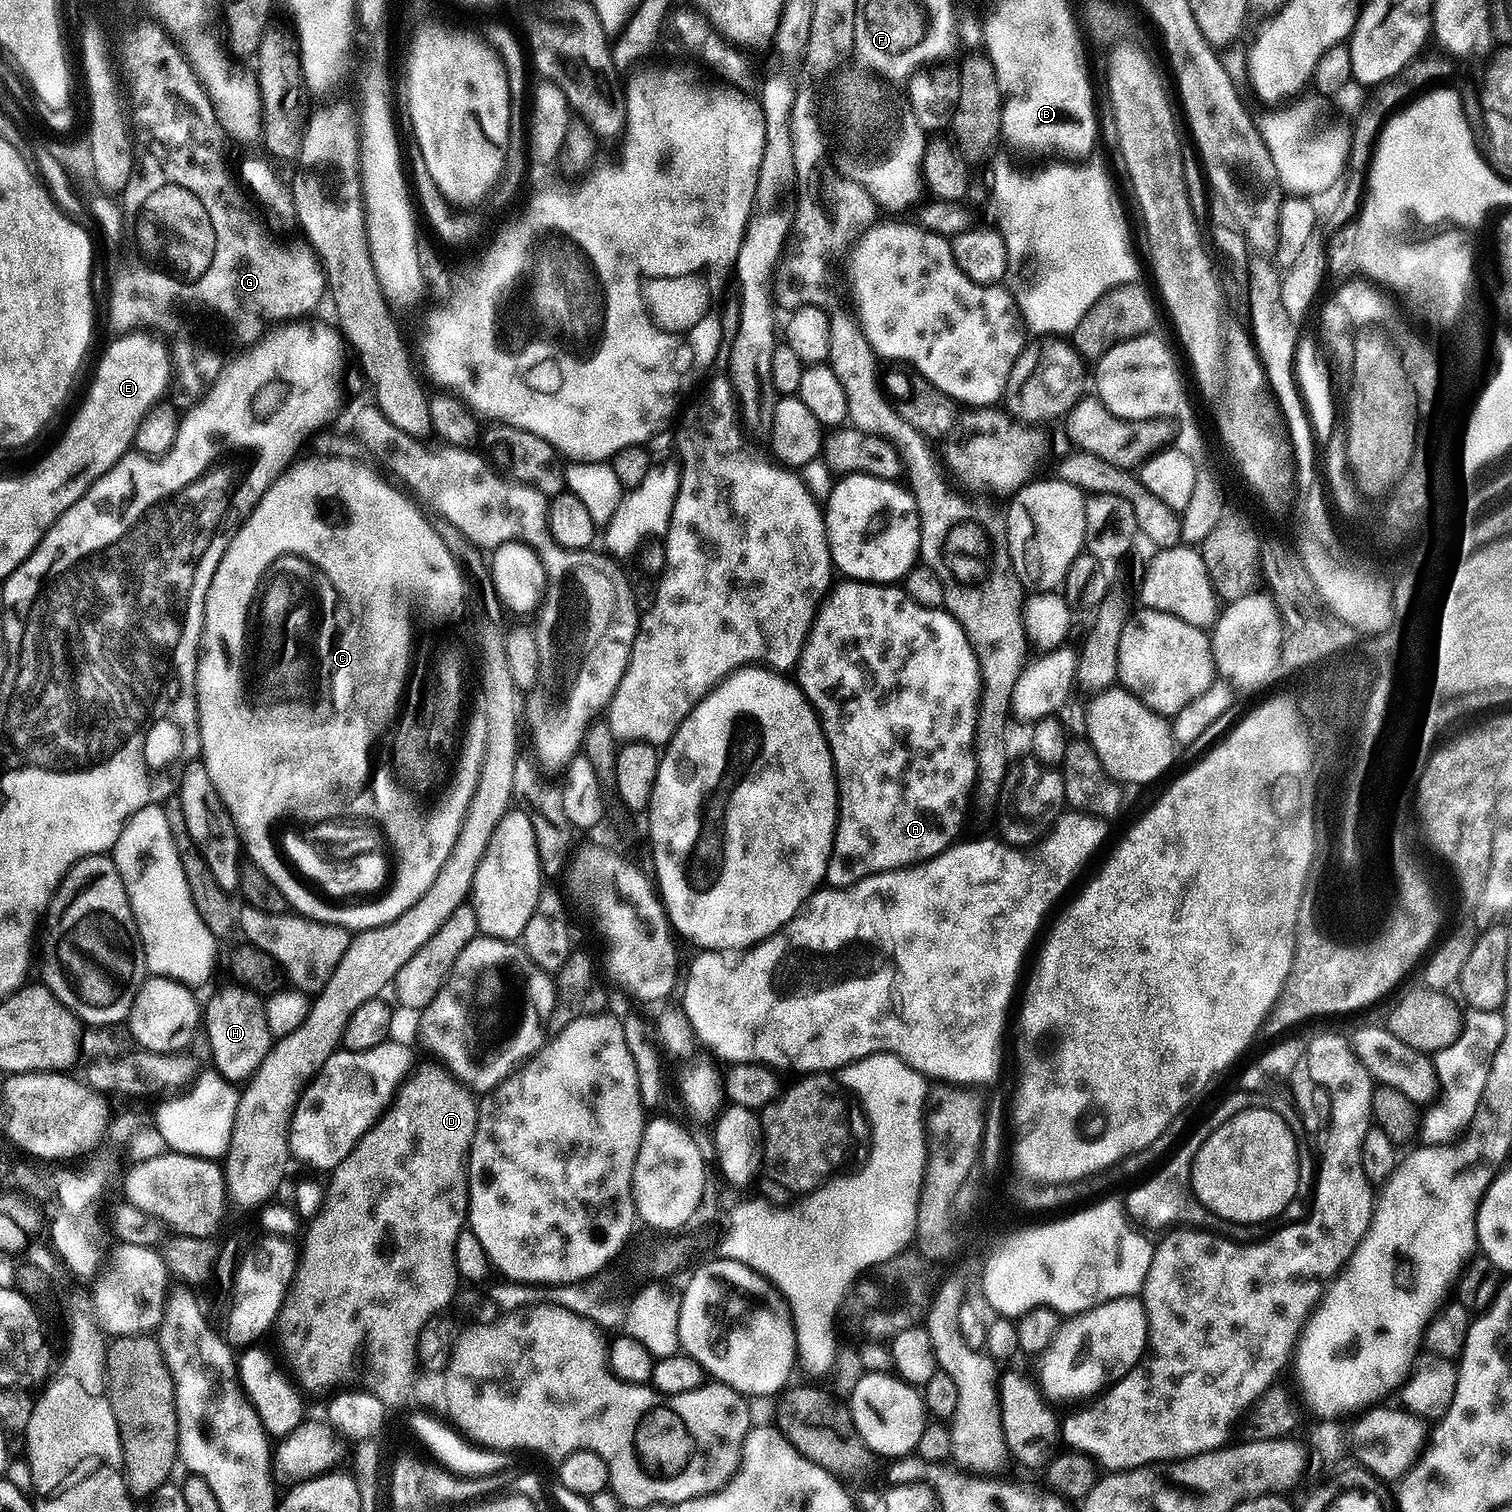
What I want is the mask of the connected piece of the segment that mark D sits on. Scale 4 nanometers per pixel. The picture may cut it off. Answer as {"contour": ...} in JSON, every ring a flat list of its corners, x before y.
{"contour":[[417,1063,404,1077,396,1089,392,1103,384,1109,379,1120,363,1138,338,1162,336,1168,331,1169,329,1180,326,1180,326,1197,323,1208,316,1213,307,1225,308,1234,304,1238,304,1250,301,1249,296,1265,295,1279,291,1283,290,1295,279,1315,280,1340,284,1343,284,1352,288,1355,291,1371,296,1371,295,1379,305,1389,324,1388,327,1384,336,1384,339,1380,348,1380,357,1376,363,1387,372,1392,384,1405,404,1404,412,1392,412,1383,416,1380,416,1343,420,1340,420,1331,428,1324,428,1319,435,1312,440,1312,456,1296,458,1273,454,1246,458,1242,458,1234,465,1231,468,1218,468,1174,466,1161,468,1151,474,1138,476,1129,477,1097,467,1084,461,1083,452,1071,443,1063,434,1064]]}

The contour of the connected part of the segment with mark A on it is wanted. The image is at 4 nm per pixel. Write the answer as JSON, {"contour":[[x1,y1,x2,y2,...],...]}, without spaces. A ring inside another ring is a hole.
{"contour":[[851,578,841,581,829,591,820,605,808,641,794,669,795,683,800,685,820,720,824,737,830,746,832,771,836,774,836,833,824,875,825,881,833,888,849,888,867,876,892,872,895,868,910,868,921,860,932,860,961,839,960,831,968,816,968,799,973,799,976,790,976,716,980,713,982,695,980,663,976,661,972,644,966,638,962,626,947,610,918,606,918,602,911,600,903,587,895,583,874,584,870,580]]}

